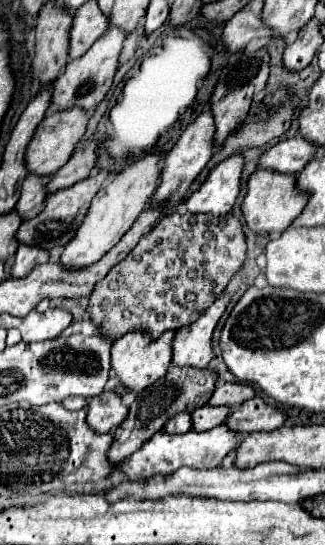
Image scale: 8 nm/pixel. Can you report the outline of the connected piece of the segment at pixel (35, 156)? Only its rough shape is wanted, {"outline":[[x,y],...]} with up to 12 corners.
{"outline":[[50,110],[28,144],[28,172],[50,176],[72,156],[90,112]]}

